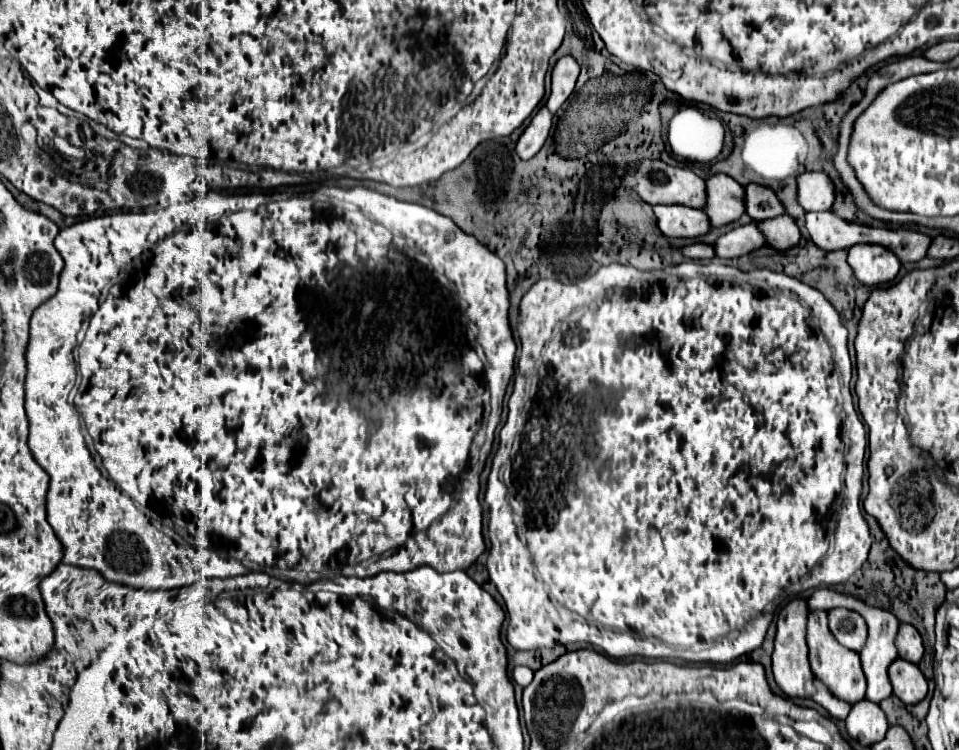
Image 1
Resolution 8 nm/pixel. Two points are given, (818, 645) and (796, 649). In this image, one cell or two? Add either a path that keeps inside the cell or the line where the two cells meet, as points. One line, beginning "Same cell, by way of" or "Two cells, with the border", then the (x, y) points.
Two cells, with the border (810, 612), (806, 624), (806, 642), (811, 671), (825, 687), (829, 688), (829, 691), (833, 692), (837, 699), (842, 699), (852, 706)

